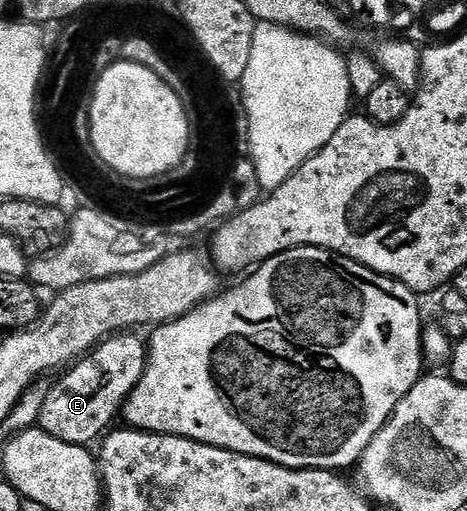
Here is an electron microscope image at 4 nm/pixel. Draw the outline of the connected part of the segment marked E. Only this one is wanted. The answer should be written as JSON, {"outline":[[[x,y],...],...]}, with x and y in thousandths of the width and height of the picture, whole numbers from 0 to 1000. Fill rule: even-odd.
{"outline":[[[287,650],[242,656],[143,722],[94,783],[88,840],[101,841],[116,857],[135,857],[165,873],[208,867],[244,830],[244,818],[251,820],[272,777],[313,724],[317,681],[291,656]]]}

